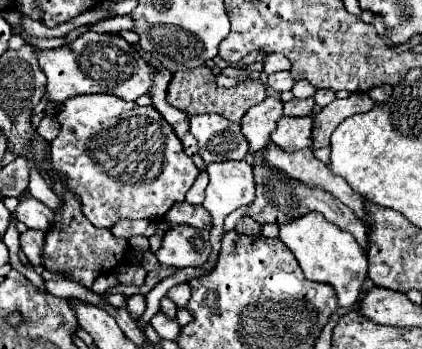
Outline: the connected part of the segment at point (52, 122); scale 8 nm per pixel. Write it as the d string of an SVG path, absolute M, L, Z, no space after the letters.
M46 114L44 118L42 118L42 122L40 122L40 126L38 126L38 134L44 138L44 140L48 140L48 142L52 142L54 140L54 136L58 134L58 122L56 122L56 116L52 116L52 114Z

